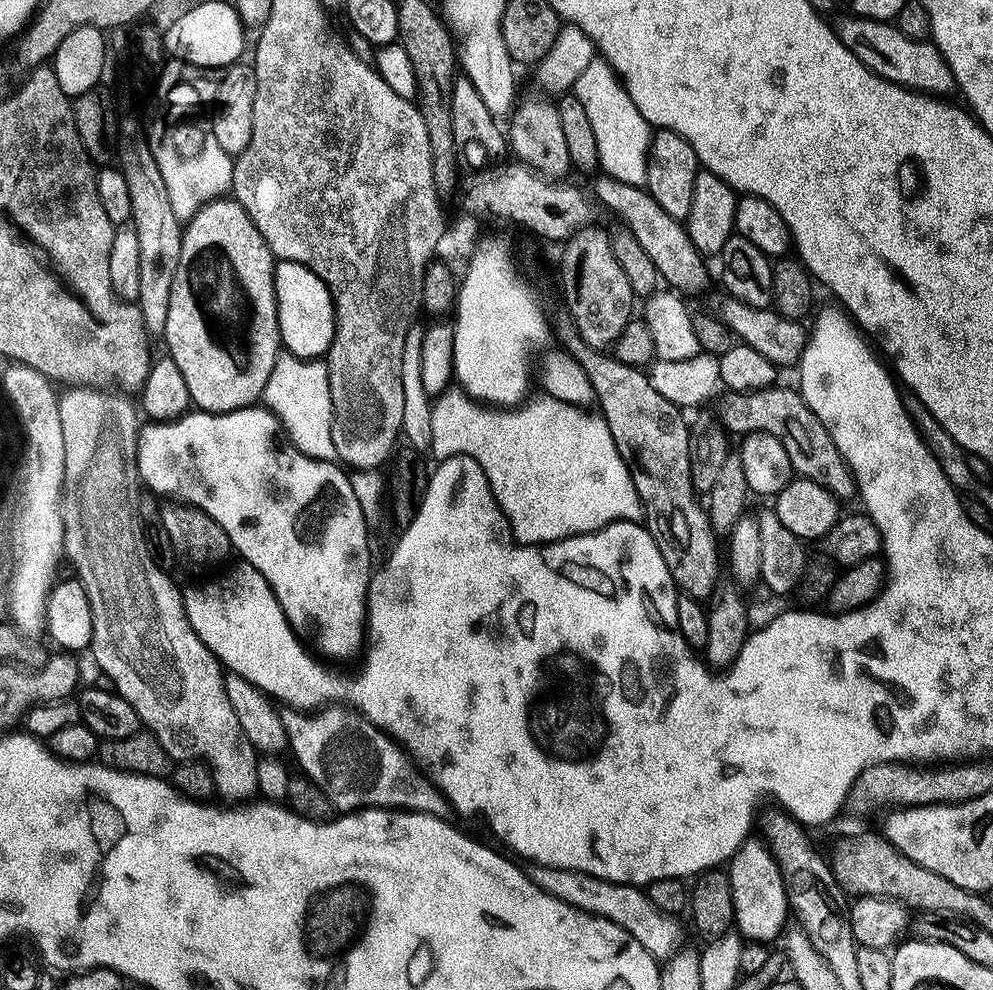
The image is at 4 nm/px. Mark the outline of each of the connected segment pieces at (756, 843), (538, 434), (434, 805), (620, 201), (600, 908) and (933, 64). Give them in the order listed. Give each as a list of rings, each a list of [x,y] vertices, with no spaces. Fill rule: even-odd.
[[[749,838],[727,861],[726,871],[732,891],[734,928],[745,941],[771,942],[785,929],[784,919],[790,916],[786,890],[779,864],[763,839]]]
[[[449,386],[431,401],[431,455],[436,455],[437,461],[451,456],[469,456],[482,466],[482,474],[486,474],[486,482],[490,482],[490,490],[518,544],[552,544],[567,536],[596,532],[615,520],[639,521],[642,509],[632,475],[618,454],[618,446],[614,446],[614,438],[603,416],[547,394],[531,400],[514,408],[485,406],[459,387]]]
[[[325,706],[311,714],[304,710],[284,710],[281,711],[280,717],[288,735],[288,748],[300,763],[299,771],[316,783],[334,808],[341,813],[361,808],[402,808],[409,812],[428,812],[441,818],[449,815],[448,801],[431,780],[414,771],[401,745],[359,712],[347,706]]]
[[[600,174],[595,177],[592,188],[596,196],[613,212],[619,221],[627,225],[634,238],[642,245],[642,250],[650,257],[650,262],[658,270],[661,281],[669,289],[677,293],[696,292],[708,284],[708,268],[705,257],[694,246],[687,227],[681,221],[670,218],[658,202],[648,193],[647,187],[638,184],[627,184],[618,182],[618,178],[607,174]],[[600,176],[600,177],[599,177]],[[668,283],[668,284],[667,284]]]
[[[533,867],[530,872],[532,881],[536,883],[542,890],[546,890],[546,894],[554,894],[554,898],[562,898],[562,902],[566,902],[572,908],[578,910],[586,910],[595,916],[606,918],[610,922],[614,922],[618,926],[622,926],[622,930],[626,930],[630,936],[636,939],[639,944],[649,952],[658,962],[664,962],[669,957],[681,951],[680,945],[680,924],[675,915],[671,912],[663,912],[662,909],[654,906],[650,902],[647,891],[643,887],[634,884],[615,884],[609,880],[602,878],[594,878],[585,872],[578,870],[562,870],[561,868],[541,868]]]
[[[847,14],[834,20],[836,36],[871,72],[894,82],[903,88],[937,98],[947,97],[948,91],[956,88],[956,79],[935,43],[928,40],[906,38],[895,23],[886,20],[871,20],[869,16]]]

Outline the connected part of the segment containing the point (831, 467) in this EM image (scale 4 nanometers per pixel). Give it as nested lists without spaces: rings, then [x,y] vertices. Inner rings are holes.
[[[773,386],[753,392],[733,392],[725,395],[726,398],[718,409],[720,425],[729,434],[737,432],[737,437],[740,438],[750,432],[774,434],[774,438],[782,442],[786,454],[790,454],[792,471],[797,477],[818,482],[818,486],[830,490],[830,494],[834,494],[841,502],[847,502],[851,496],[853,499],[857,495],[856,480],[852,477],[852,471],[848,469],[848,464],[842,458],[838,446],[834,446],[826,426],[822,426],[814,410],[806,406],[804,397],[795,387],[780,387]]]

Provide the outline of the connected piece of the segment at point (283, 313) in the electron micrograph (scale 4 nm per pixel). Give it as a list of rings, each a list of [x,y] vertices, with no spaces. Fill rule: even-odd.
[[[281,260],[276,266],[274,286],[281,345],[291,355],[303,360],[323,357],[336,333],[336,315],[326,282],[298,262]]]

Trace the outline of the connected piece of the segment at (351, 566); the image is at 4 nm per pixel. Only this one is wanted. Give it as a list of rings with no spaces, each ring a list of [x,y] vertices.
[[[253,406],[251,408],[239,408],[233,412],[205,412],[203,410],[189,410],[184,413],[183,416],[175,420],[161,420],[159,422],[148,422],[139,429],[139,436],[137,438],[137,469],[140,471],[140,479],[142,481],[143,487],[147,491],[155,494],[157,497],[163,498],[163,496],[168,496],[164,498],[175,498],[177,501],[183,502],[185,504],[191,504],[193,508],[200,508],[209,516],[214,518],[214,522],[218,522],[218,526],[222,526],[222,530],[226,530],[226,534],[230,538],[233,549],[238,553],[240,552],[239,559],[245,564],[254,566],[254,570],[258,570],[266,578],[266,582],[272,588],[272,593],[278,598],[278,602],[282,606],[284,611],[284,617],[288,619],[288,625],[296,631],[296,635],[303,638],[305,641],[311,642],[313,640],[316,643],[315,651],[319,653],[321,657],[327,658],[332,662],[340,662],[336,660],[348,660],[352,655],[359,653],[361,651],[362,645],[366,640],[366,609],[368,607],[368,582],[372,578],[372,573],[374,571],[374,563],[372,564],[372,552],[368,549],[368,535],[370,535],[370,529],[368,528],[366,522],[363,520],[362,510],[359,509],[358,501],[354,496],[354,491],[352,491],[350,482],[348,481],[349,473],[345,471],[339,463],[333,462],[331,460],[315,460],[310,458],[306,454],[302,454],[302,450],[298,450],[292,445],[291,440],[288,439],[285,431],[280,426],[280,419],[269,412],[267,407],[264,406]]]

